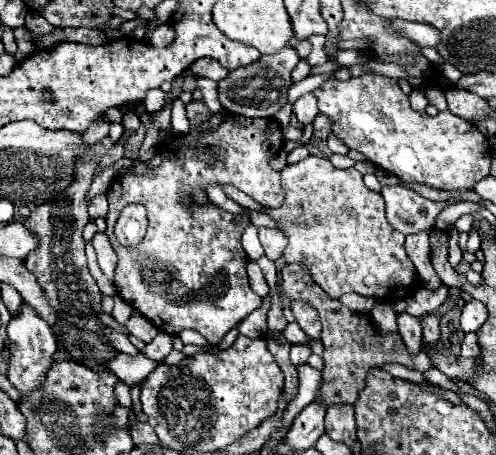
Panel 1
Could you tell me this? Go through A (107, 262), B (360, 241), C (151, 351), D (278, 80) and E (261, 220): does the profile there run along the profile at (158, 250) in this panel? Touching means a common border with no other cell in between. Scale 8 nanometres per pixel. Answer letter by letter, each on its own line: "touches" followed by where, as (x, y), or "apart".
A: touches (114, 251)
B: touches (283, 192)
C: touches (166, 332)
D: touches (245, 116)
E: touches (249, 217)

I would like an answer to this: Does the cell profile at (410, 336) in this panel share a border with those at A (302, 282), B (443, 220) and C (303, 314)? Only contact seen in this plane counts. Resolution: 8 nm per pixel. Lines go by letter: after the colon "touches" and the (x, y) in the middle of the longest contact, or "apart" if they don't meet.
A: touches (406, 348)
B: apart
C: apart

